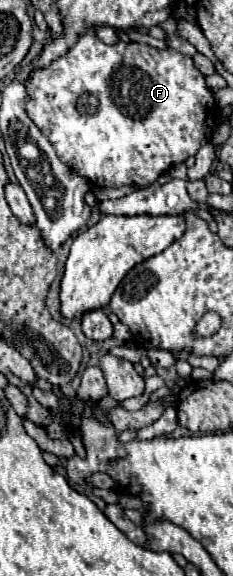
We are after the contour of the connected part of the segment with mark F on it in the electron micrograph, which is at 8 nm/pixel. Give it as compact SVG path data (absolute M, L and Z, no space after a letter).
M84 33L78 37L76 45L68 49L66 55L54 59L48 67L34 67L32 73L26 79L26 91L28 91L28 101L26 101L26 113L28 117L38 125L38 129L44 133L44 137L52 143L52 147L56 149L58 157L62 163L66 163L70 169L74 169L78 175L82 175L84 179L88 179L92 185L96 187L124 187L124 185L138 185L138 187L146 187L156 183L156 179L166 173L170 167L184 163L188 157L196 155L196 151L212 139L212 127L214 127L214 111L216 111L216 101L212 91L206 85L206 79L202 73L198 73L198 69L192 63L192 57L186 57L182 53L178 53L176 49L156 49L144 43L134 43L134 41L118 41L114 45L106 45L102 43L96 35L92 33Z

